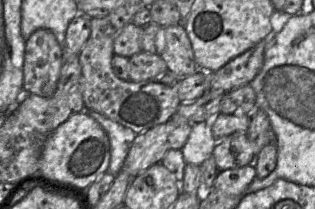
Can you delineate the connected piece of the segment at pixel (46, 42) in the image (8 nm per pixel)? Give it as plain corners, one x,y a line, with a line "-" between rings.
38,29
26,40
23,65
24,94
54,95
63,65
63,47
48,29

